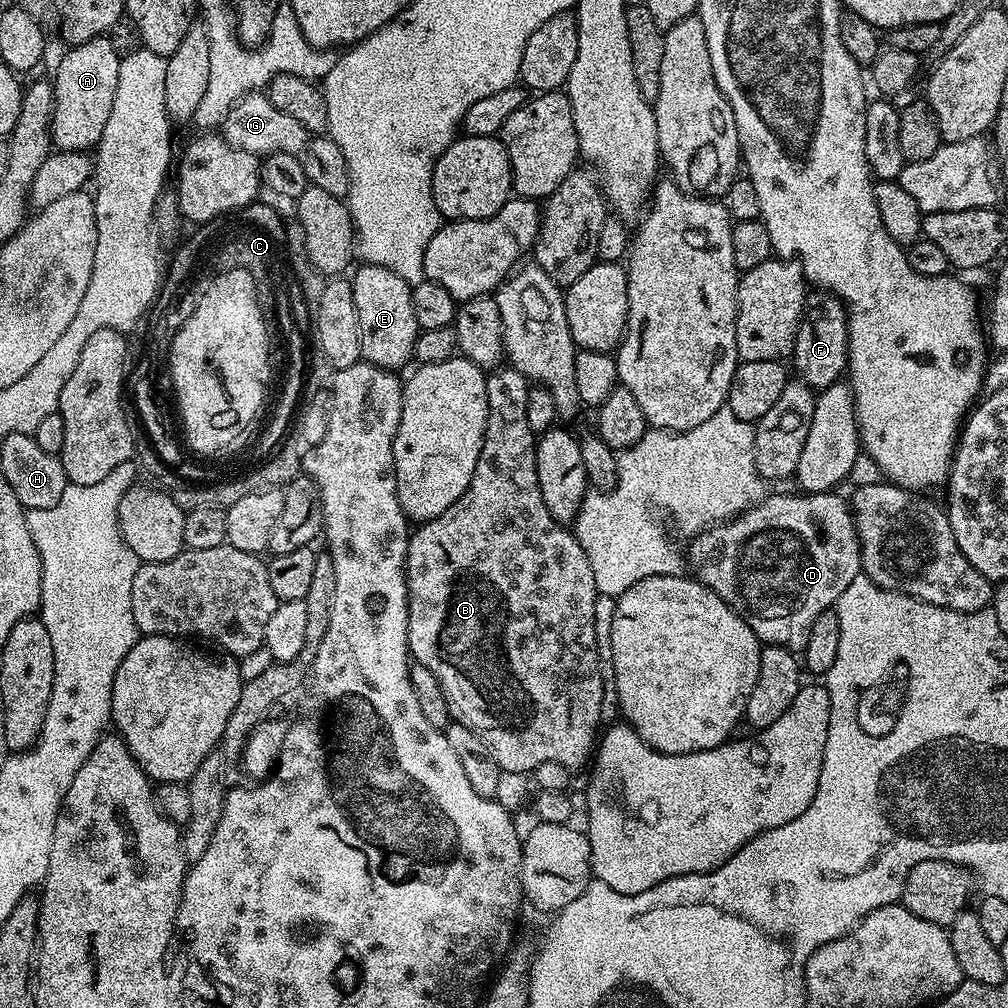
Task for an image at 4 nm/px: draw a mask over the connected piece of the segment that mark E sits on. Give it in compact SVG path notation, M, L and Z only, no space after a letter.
M361 263L359 267L350 276L350 283L358 314L361 357L379 368L400 370L407 360L413 359L414 342L422 331L414 318L413 285L398 278L394 270L386 270L386 266Z

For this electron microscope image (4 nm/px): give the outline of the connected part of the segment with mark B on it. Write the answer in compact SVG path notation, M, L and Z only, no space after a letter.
M504 366L499 370L493 371L487 377L487 382L488 421L484 431L482 454L478 454L478 466L474 466L474 478L470 478L470 486L466 486L462 498L458 498L458 502L454 502L454 506L450 506L450 510L442 510L442 514L438 514L438 518L423 521L417 527L420 529L417 532L415 529L408 538L408 563L404 565L404 573L408 579L408 651L415 663L426 666L426 670L430 670L430 674L434 674L434 678L438 678L438 682L442 686L442 694L446 694L446 702L448 703L452 720L457 724L466 726L470 730L479 732L484 740L484 744L490 750L490 754L498 762L501 772L518 771L532 774L544 762L556 762L569 770L576 770L576 768L582 767L584 763L587 765L590 757L593 755L594 745L598 740L596 723L599 722L600 711L604 708L604 676L600 673L600 648L596 645L596 600L598 601L598 593L596 583L594 582L594 570L590 570L590 558L586 558L586 550L582 550L582 546L576 541L575 535L565 525L558 523L550 514L550 510L546 510L546 502L542 502L542 490L538 486L538 470L536 469L536 441L538 436L537 433L530 430L530 421L526 418L526 398L528 397L530 381L517 368Z

